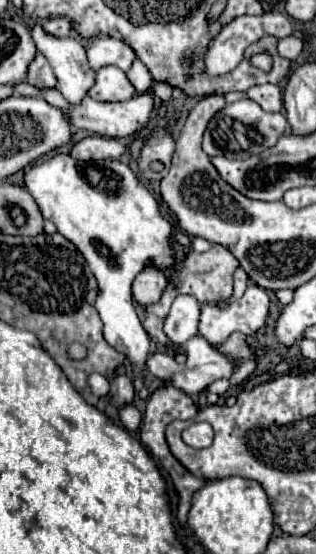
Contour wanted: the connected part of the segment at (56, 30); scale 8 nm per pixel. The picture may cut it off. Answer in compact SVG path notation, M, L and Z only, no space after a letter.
M66 16L60 18L46 18L44 28L54 36L68 36L72 32L72 22Z

